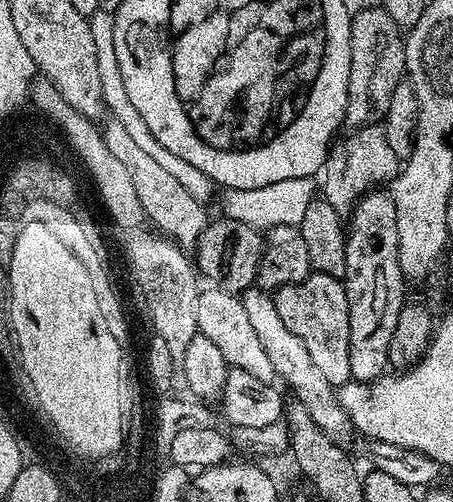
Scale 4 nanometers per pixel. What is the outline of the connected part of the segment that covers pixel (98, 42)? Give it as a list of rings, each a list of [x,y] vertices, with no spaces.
[[[95,30],[92,34],[95,40],[95,50],[96,57],[98,59],[98,69],[100,86],[103,90],[103,96],[105,100],[106,109],[111,110],[114,121],[123,126],[123,130],[126,130],[127,134],[130,135],[134,143],[141,147],[142,151],[150,155],[152,159],[160,167],[166,169],[173,175],[184,187],[186,187],[187,192],[191,195],[194,200],[198,201],[200,204],[206,205],[210,203],[210,199],[213,196],[213,191],[216,191],[217,186],[213,183],[213,180],[207,178],[201,170],[198,170],[190,164],[183,160],[183,158],[176,157],[171,150],[167,150],[161,142],[159,142],[153,134],[149,131],[147,127],[147,122],[139,115],[139,110],[136,109],[131,103],[131,98],[128,97],[127,90],[124,89],[123,74],[119,71],[119,60],[115,55],[115,42],[114,34],[111,30]]]

